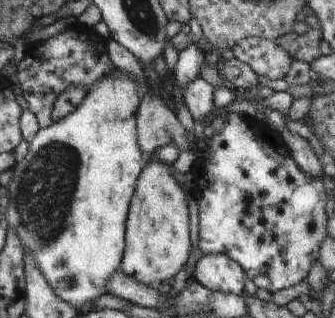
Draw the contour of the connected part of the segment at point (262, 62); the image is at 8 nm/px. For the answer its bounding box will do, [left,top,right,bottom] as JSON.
[232,38,292,79]

